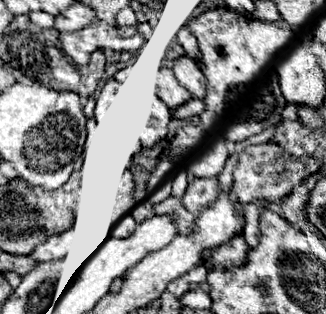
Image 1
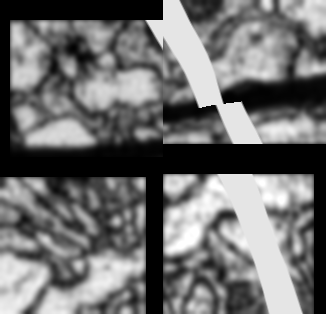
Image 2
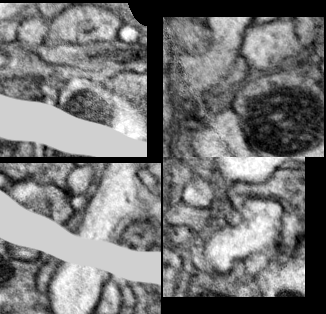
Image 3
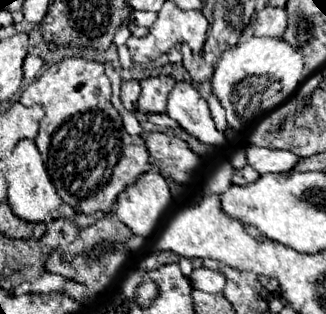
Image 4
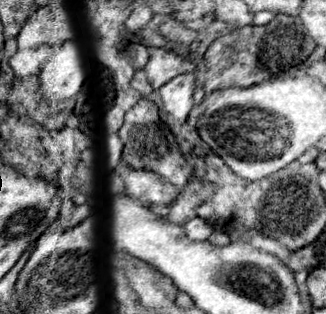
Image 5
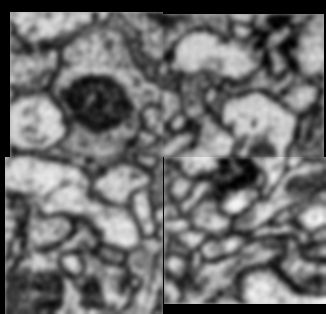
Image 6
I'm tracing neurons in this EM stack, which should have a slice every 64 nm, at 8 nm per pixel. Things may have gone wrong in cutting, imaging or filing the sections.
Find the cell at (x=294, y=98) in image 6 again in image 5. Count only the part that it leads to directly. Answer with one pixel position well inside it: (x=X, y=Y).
(x=323, y=72)

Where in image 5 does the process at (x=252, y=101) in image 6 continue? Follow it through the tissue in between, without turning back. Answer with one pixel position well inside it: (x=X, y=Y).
(x=263, y=128)

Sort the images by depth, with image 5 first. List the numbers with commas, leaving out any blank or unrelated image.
5, 1, 4, 3, 2, 6

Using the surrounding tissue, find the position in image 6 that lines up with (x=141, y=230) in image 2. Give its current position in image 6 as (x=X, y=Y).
(x=149, y=226)

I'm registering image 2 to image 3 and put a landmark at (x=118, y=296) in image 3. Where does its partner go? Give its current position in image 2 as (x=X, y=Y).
(x=138, y=209)

